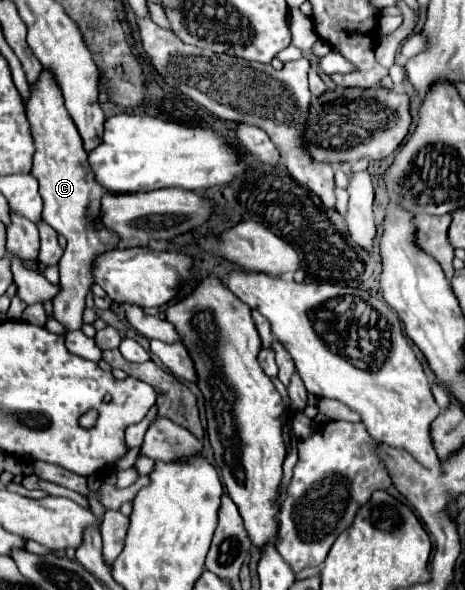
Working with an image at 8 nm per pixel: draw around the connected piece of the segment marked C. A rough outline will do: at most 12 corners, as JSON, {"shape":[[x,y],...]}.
{"shape":[[42,69],[26,115],[44,221],[66,237],[54,319],[80,329],[98,229],[88,153]]}

